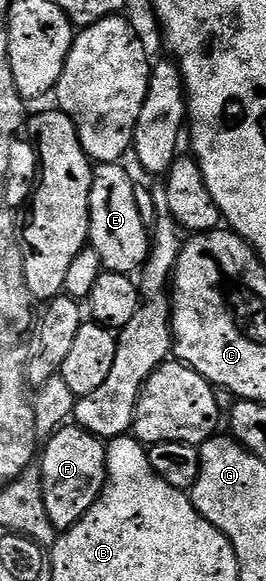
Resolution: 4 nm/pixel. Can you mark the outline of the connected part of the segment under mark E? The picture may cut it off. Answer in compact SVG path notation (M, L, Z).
M100 164L92 171L88 241L91 249L98 252L104 270L132 276L148 258L150 230L134 201L137 183L122 167L120 164Z

